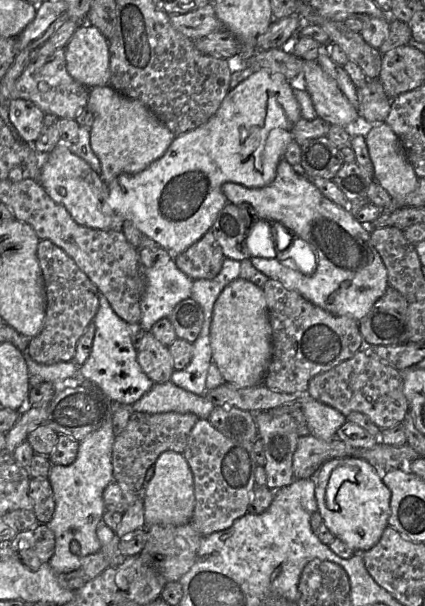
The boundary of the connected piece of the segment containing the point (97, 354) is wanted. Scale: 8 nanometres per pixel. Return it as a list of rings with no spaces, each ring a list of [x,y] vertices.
[[[100,291],[98,296],[99,308],[93,319],[96,327],[95,337],[88,359],[80,366],[80,379],[99,388],[113,402],[131,406],[155,383],[143,372],[137,361],[137,350],[131,341],[129,324],[115,313]]]

